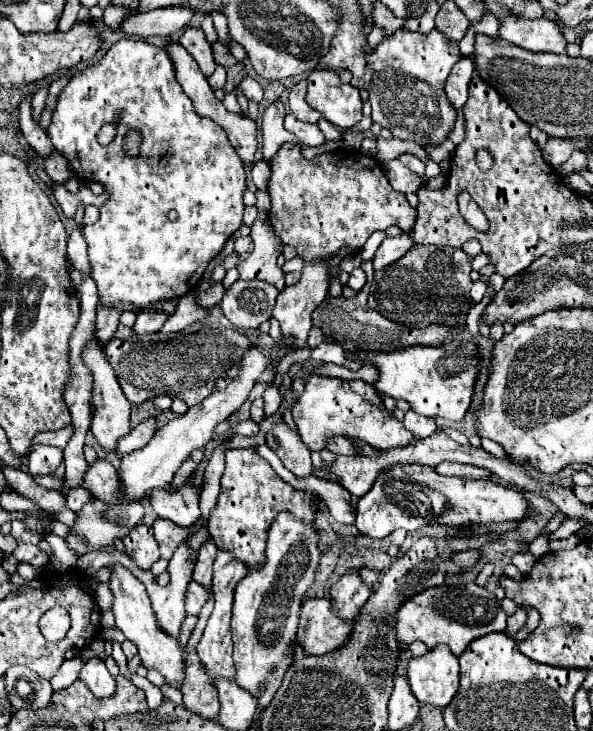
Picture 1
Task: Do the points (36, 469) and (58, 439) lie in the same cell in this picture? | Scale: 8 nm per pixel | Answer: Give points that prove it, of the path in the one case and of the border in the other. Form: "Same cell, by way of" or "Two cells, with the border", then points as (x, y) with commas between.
Two cells, with the border (26, 460), (29, 458), (29, 455), (33, 452), (33, 449), (37, 445), (48, 445), (63, 450)

